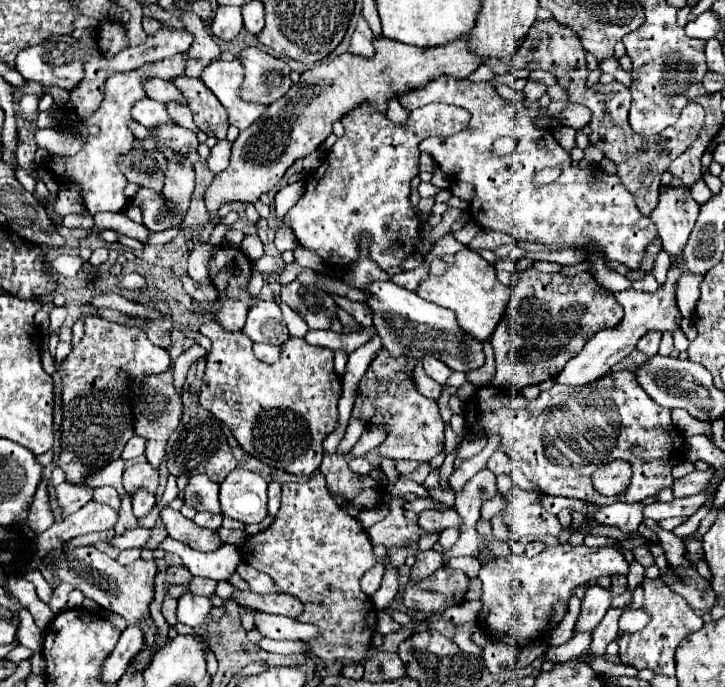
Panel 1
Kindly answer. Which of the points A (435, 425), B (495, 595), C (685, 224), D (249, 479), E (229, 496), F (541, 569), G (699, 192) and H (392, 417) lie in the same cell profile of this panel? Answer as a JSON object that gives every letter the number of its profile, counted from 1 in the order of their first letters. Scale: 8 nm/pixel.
{"A":1,"B":2,"C":3,"D":4,"E":4,"F":2,"G":5,"H":1}

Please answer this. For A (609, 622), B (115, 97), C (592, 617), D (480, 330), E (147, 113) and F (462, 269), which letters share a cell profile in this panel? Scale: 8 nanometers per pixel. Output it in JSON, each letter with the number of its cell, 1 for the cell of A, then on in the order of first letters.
{"A":1,"B":2,"C":3,"D":4,"E":5,"F":4}

